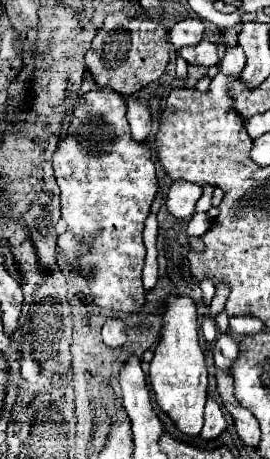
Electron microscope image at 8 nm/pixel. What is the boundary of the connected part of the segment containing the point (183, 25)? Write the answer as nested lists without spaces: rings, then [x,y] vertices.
[[[187,18],[187,20],[181,20],[177,24],[171,26],[169,30],[169,40],[171,44],[179,50],[183,46],[193,46],[193,44],[199,44],[201,38],[203,38],[203,22],[201,20],[195,20],[195,18]]]

